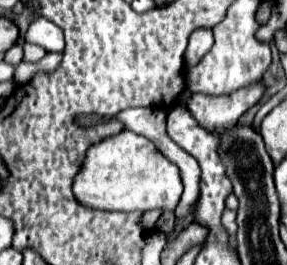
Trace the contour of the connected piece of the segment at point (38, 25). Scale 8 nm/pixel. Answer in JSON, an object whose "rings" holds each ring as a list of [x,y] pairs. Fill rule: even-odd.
{"rings":[[[43,17],[30,25],[25,40],[43,47],[47,52],[62,52],[65,47],[63,31]]]}

